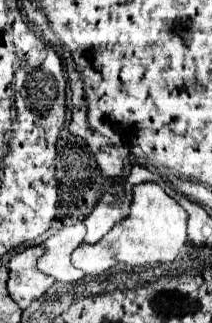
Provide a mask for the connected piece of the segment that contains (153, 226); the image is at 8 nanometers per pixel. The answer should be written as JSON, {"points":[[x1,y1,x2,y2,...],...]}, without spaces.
{"points":[[156,183,136,185,130,215,114,225,114,229,102,241,94,245,80,245,72,253,72,263,88,275,100,275,116,263,126,263,130,267,148,263,172,263,188,240,187,220,186,211,182,211,182,207,178,207,178,203,166,195,162,187]]}

